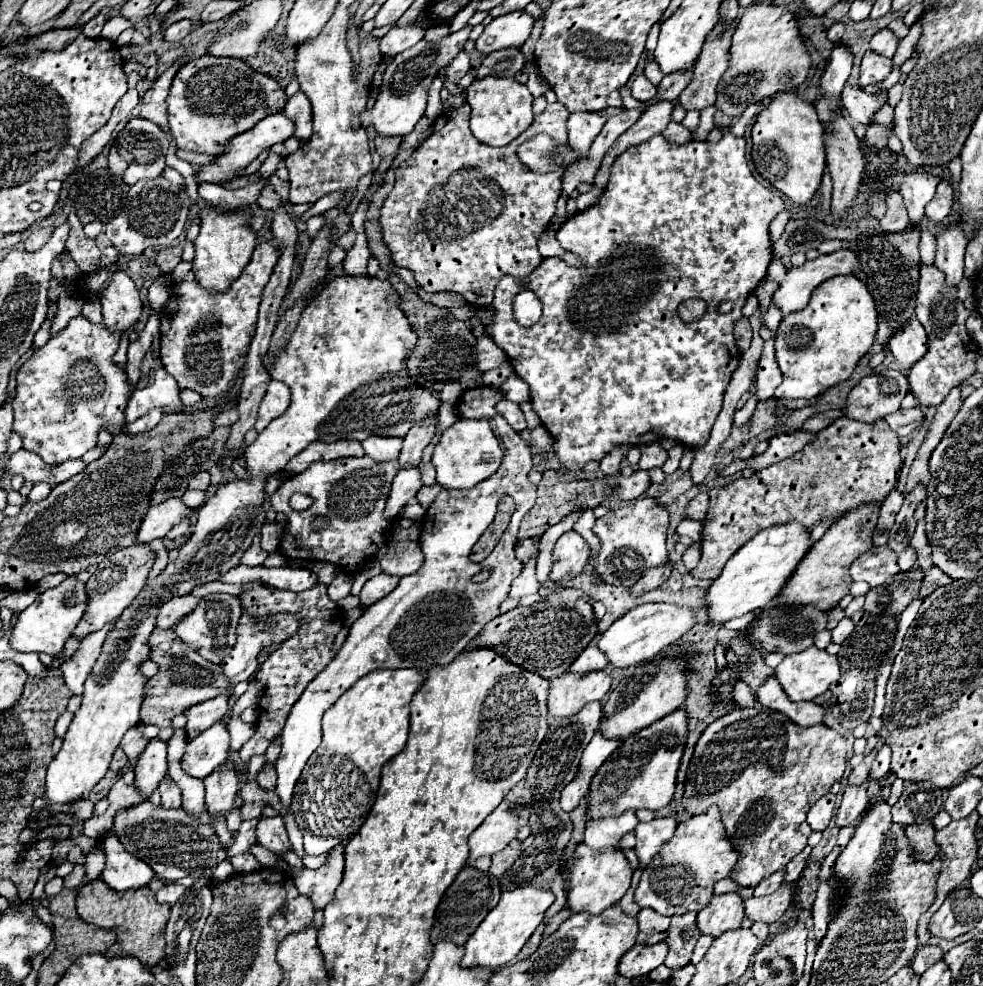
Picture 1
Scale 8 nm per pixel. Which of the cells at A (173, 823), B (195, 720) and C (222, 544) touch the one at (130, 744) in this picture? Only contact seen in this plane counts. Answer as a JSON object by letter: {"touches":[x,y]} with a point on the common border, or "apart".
{"A":"apart","B":"apart","C":{"touches":[126,731]}}

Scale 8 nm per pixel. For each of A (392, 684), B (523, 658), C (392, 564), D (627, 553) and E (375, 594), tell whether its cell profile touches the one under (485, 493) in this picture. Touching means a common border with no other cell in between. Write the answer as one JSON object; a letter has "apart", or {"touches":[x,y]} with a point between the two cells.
{"A":{"touches":[331,705]},"B":{"touches":[481,630]},"C":{"touches":[421,564]},"D":"apart","E":{"touches":[387,594]}}

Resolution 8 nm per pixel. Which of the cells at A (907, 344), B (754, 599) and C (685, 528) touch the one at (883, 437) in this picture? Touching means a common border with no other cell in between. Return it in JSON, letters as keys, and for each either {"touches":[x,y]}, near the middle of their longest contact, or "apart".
{"A":"apart","B":{"touches":[755,535]},"C":{"touches":[701,531]}}

